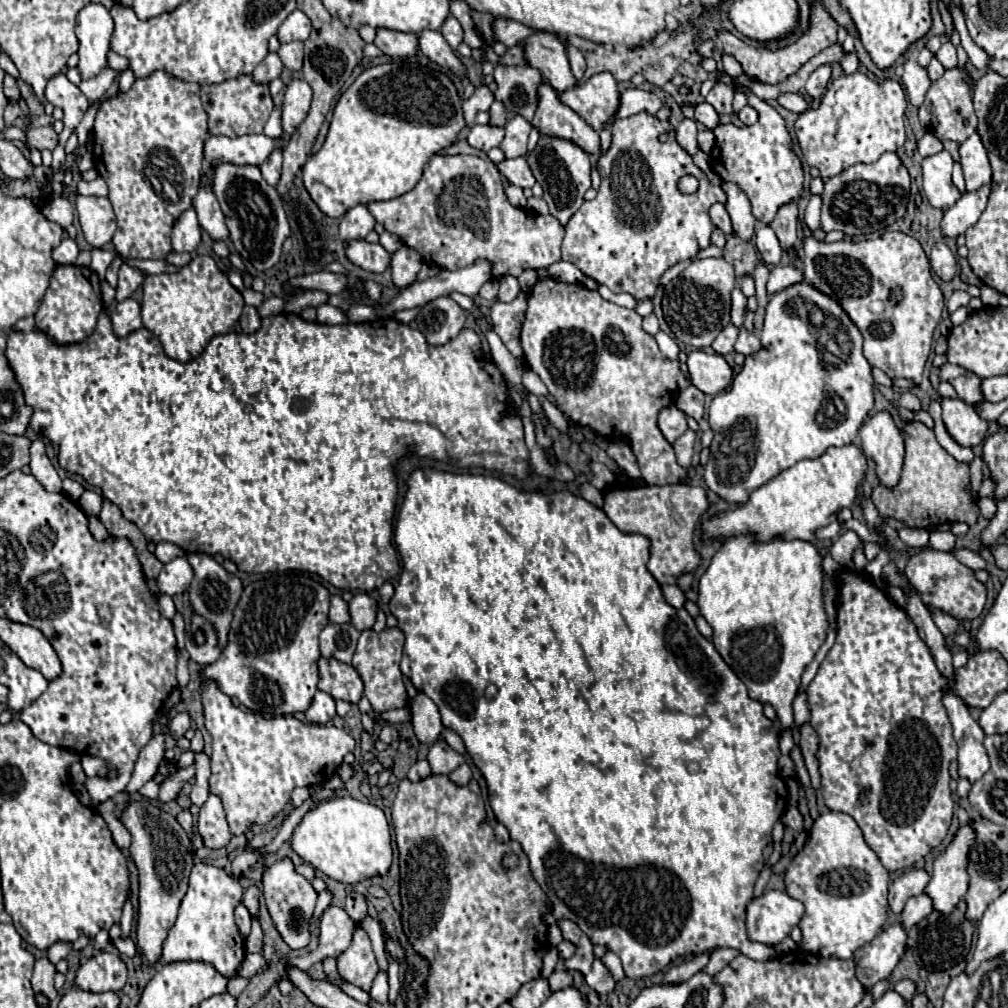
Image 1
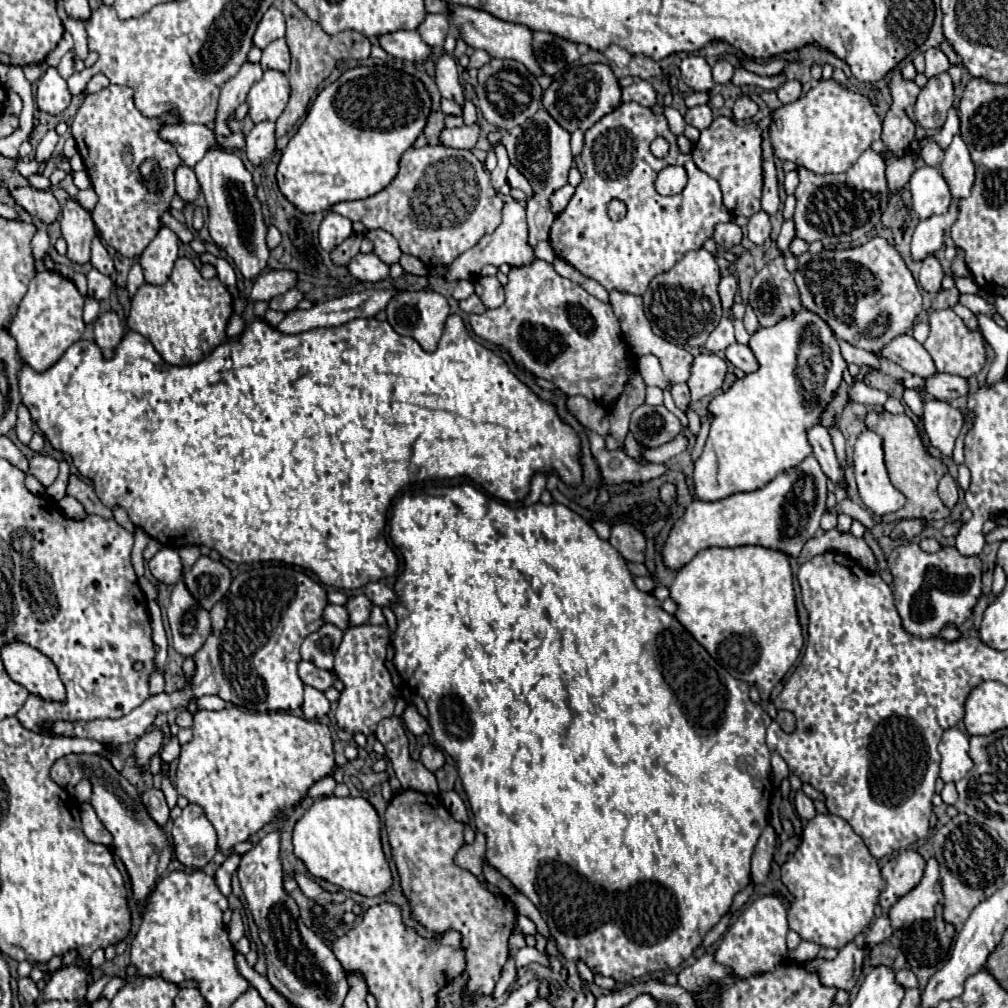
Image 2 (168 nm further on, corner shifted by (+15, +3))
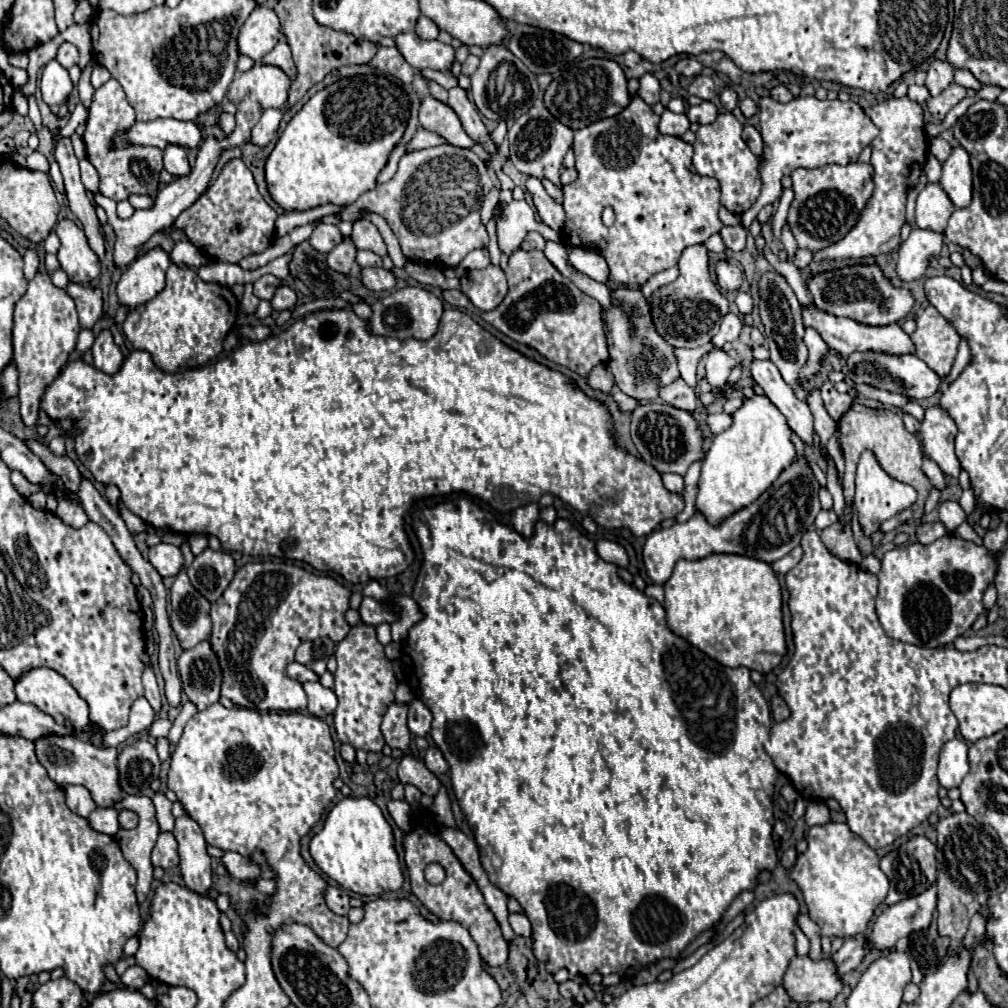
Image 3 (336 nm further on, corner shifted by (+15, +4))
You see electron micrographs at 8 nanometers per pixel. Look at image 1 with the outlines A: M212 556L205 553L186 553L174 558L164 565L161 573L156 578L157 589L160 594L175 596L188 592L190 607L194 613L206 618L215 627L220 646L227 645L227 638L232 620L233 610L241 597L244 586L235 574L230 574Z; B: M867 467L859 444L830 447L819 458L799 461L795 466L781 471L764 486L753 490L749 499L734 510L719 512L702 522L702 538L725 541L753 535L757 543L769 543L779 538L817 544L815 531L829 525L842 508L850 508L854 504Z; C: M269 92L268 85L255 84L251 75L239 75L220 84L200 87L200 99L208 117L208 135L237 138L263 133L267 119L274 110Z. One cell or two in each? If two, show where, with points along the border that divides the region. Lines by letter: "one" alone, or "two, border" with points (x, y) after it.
A: two, border (185, 554), (193, 570), (193, 577), (187, 591)
B: one
C: one

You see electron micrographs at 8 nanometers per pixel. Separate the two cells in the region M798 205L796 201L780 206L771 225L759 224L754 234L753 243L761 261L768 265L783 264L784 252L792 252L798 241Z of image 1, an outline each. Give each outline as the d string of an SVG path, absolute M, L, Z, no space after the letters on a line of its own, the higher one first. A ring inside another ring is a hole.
M796 201L788 202L787 205L780 206L775 219L771 222L771 228L775 231L779 243L784 251L791 253L794 244L798 241L798 205Z
M759 224L757 226L753 243L756 245L761 261L765 261L768 265L783 264L785 251L770 225Z

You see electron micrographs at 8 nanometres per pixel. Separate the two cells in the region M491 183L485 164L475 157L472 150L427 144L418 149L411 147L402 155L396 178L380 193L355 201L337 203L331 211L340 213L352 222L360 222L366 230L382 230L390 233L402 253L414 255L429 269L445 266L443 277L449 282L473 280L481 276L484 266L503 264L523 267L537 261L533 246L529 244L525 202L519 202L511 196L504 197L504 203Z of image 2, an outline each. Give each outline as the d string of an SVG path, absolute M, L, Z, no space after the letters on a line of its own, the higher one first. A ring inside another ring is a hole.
M427 144L418 149L411 147L402 155L396 178L380 193L355 201L337 203L331 211L340 213L352 222L360 222L366 230L382 230L390 233L402 253L414 255L429 269L448 266L458 255L474 247L484 235L494 233L501 224L501 198L491 183L485 164L475 157L472 150Z
M511 196L504 197L501 210L501 224L489 235L484 235L480 241L464 251L464 253L455 257L452 263L445 266L445 272L440 277L443 277L449 282L459 282L465 280L473 280L481 276L481 269L484 266L495 265L499 268L503 264L508 264L512 267L523 267L531 265L537 261L534 255L533 246L529 244L528 227L525 213L525 202L519 202Z

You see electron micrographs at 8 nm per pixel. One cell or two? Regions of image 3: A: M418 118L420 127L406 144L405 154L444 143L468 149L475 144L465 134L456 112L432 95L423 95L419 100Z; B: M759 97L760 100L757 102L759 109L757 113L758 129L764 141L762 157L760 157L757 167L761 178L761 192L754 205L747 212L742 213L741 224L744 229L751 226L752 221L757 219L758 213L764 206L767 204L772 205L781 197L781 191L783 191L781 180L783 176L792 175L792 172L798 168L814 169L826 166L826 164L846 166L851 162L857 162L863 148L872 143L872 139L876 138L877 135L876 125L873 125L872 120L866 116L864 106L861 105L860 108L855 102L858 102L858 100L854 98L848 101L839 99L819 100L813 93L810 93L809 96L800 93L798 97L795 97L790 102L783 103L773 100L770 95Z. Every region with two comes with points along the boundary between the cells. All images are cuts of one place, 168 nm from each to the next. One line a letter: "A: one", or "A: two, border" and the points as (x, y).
A: two, border (420, 126), (440, 136), (445, 142)
B: one

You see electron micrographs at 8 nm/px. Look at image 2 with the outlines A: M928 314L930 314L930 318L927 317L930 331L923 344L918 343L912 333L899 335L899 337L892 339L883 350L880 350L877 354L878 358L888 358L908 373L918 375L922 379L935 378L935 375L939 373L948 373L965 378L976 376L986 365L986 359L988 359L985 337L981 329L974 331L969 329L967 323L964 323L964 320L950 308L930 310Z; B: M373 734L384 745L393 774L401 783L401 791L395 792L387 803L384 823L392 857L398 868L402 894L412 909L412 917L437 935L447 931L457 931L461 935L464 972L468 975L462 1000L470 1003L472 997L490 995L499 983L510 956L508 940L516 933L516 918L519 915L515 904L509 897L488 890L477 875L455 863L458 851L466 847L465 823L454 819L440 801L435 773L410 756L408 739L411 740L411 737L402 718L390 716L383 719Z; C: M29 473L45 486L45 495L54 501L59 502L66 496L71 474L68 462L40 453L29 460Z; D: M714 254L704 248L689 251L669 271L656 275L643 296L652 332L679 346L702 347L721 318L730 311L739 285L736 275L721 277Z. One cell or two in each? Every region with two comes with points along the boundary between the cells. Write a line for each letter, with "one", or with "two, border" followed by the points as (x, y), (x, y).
A: two, border (923, 344), (923, 348), (931, 357), (935, 368), (939, 372)
B: two, border (401, 790), (414, 788), (438, 794)
C: two, border (59, 461), (57, 476), (50, 484), (45, 486)
D: two, border (722, 277), (719, 280), (717, 293), (724, 314)

